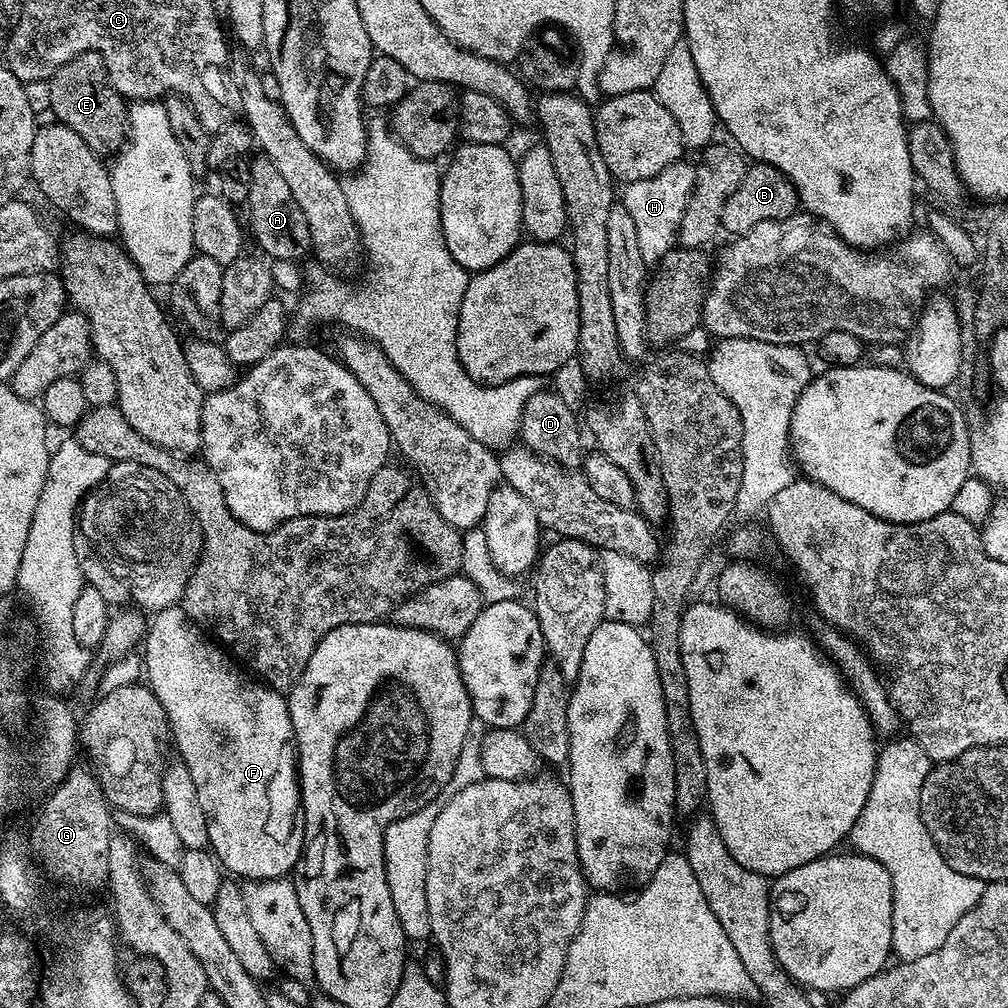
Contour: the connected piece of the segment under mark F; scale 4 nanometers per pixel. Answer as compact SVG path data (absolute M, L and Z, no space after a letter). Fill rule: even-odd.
M173 606L163 608L161 612L155 613L147 621L146 635L142 641L142 668L148 677L146 683L152 689L152 693L162 702L162 710L168 716L168 727L170 729L170 740L177 748L179 759L190 770L190 778L194 778L194 786L198 790L198 802L204 811L204 817L208 823L208 848L213 856L220 861L220 867L225 873L233 872L236 876L244 876L245 881L269 880L279 876L288 876L295 869L300 860L300 854L304 851L306 843L305 833L296 829L298 824L298 813L301 811L300 786L298 783L298 757L294 751L294 740L292 734L292 723L288 717L288 701L285 693L275 692L267 684L256 678L249 678L205 633L200 625L193 622L183 610L183 607Z

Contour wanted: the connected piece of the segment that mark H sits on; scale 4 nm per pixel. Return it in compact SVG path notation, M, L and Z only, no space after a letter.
M684 158L678 159L670 166L666 166L666 170L654 174L654 178L623 185L622 203L626 210L630 210L630 218L634 222L634 227L638 233L638 250L642 250L645 265L659 265L660 259L670 249L677 247L682 214L686 214L686 206L690 202L692 191L696 185L697 165L695 163L687 164L686 161L687 159Z

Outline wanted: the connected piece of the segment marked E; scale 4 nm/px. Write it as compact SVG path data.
M96 51L83 52L60 66L47 88L53 117L74 130L96 155L113 155L127 141L127 101L113 86L105 60Z

